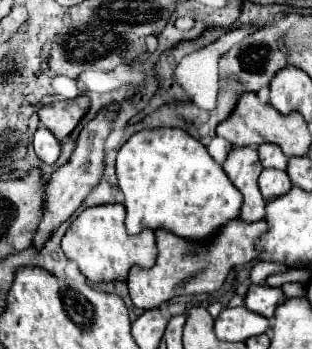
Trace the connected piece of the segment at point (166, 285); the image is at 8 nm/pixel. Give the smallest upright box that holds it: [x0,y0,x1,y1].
[129,219,269,309]

